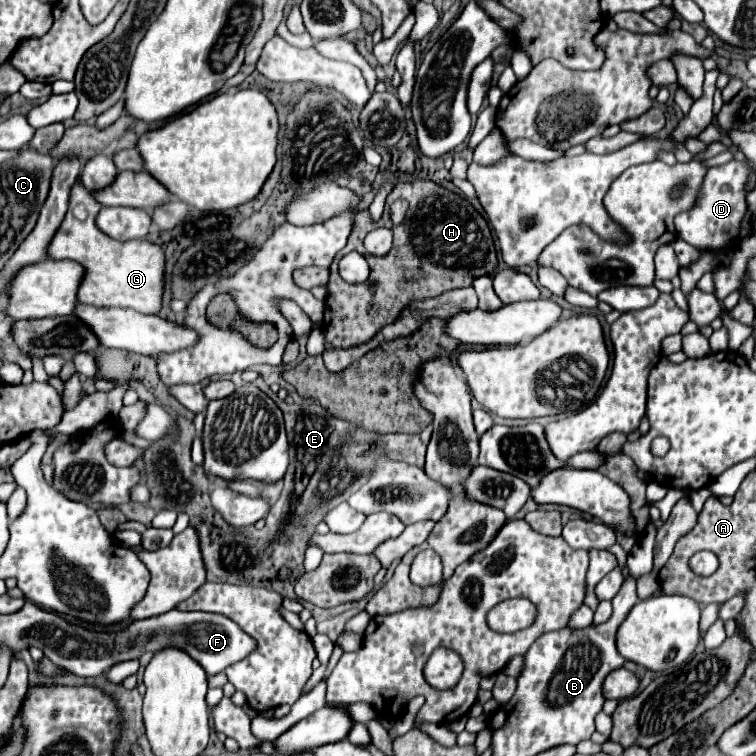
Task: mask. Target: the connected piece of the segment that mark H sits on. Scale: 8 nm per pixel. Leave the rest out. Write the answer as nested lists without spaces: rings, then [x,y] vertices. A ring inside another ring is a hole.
[[[416,180],[416,182],[396,184],[396,188],[386,198],[386,210],[384,210],[384,216],[380,222],[372,222],[370,216],[356,216],[348,244],[344,246],[344,254],[348,254],[352,250],[360,252],[368,260],[368,264],[372,268],[372,274],[370,274],[372,280],[368,280],[364,284],[356,284],[356,286],[346,284],[346,282],[342,282],[342,278],[338,274],[340,260],[336,258],[332,262],[330,282],[328,282],[328,298],[326,298],[326,310],[324,310],[324,334],[326,334],[326,348],[328,350],[330,348],[352,348],[352,346],[364,344],[366,340],[372,340],[384,326],[396,322],[402,316],[402,310],[406,310],[412,302],[434,298],[434,296],[440,296],[442,292],[454,290],[454,288],[472,286],[472,282],[478,276],[490,276],[498,268],[494,240],[492,240],[488,222],[482,218],[482,214],[466,198],[434,184],[432,180]],[[398,198],[408,200],[408,212],[406,212],[404,222],[400,226],[392,228],[388,210],[392,206],[392,202]],[[378,226],[388,226],[394,230],[394,246],[392,246],[390,254],[386,254],[382,258],[368,254],[362,244],[364,236]]]

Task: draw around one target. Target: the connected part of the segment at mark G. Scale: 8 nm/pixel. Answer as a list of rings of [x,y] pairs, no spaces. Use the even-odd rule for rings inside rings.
[[[78,180],[70,194],[70,210],[54,234],[54,240],[50,244],[50,258],[62,260],[76,260],[86,268],[86,276],[82,280],[78,300],[88,306],[96,308],[132,308],[142,314],[158,314],[162,308],[162,294],[164,294],[164,264],[166,256],[164,250],[158,244],[152,244],[148,240],[128,240],[128,242],[116,242],[110,236],[106,236],[96,226],[96,214],[100,212],[100,202],[84,188],[84,184]],[[84,204],[86,206],[86,220],[78,220],[74,216],[74,206]]]

